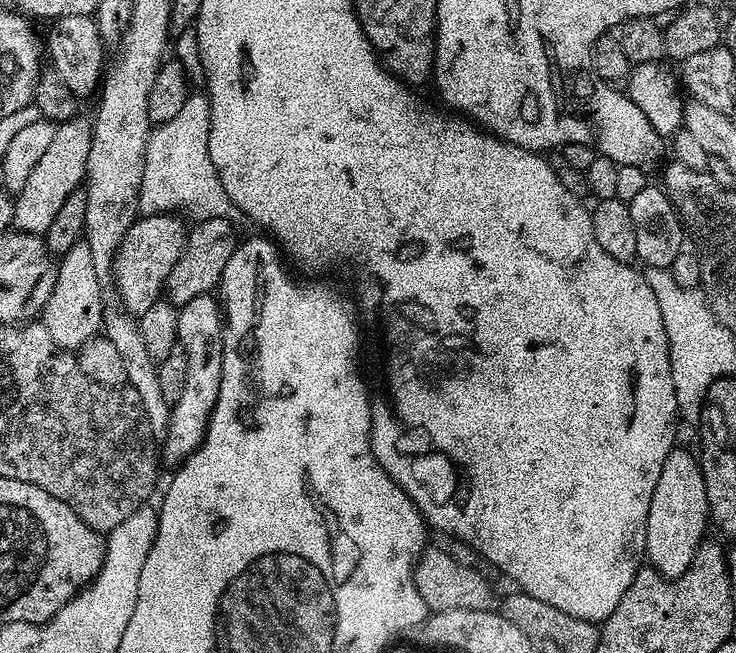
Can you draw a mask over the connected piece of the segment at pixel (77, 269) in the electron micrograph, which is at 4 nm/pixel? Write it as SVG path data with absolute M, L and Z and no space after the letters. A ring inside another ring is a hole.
M83 242L76 243L59 261L56 290L48 299L47 311L57 312L60 316L45 315L42 320L44 328L50 330L50 338L54 338L58 347L65 350L78 350L91 336L101 331L101 317L88 316L91 312L101 311L100 288L102 288L102 282L94 270L94 262L90 258L88 245Z

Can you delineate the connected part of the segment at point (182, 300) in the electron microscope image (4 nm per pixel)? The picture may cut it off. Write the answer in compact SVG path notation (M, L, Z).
M229 218L197 219L196 224L187 229L184 252L174 262L174 270L170 270L168 280L164 284L164 292L168 303L177 306L191 302L193 298L215 293L220 286L222 270L226 270L226 262L230 262L230 254L234 254L238 237L236 228Z

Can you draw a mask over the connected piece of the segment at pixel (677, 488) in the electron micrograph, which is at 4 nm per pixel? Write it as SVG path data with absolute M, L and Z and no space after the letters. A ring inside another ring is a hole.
M677 446L666 458L662 466L662 474L658 474L658 486L654 486L654 498L650 498L650 514L646 522L646 542L644 543L644 556L647 563L655 568L664 579L676 580L682 574L686 574L686 570L691 566L694 554L700 549L705 539L704 531L707 528L710 528L710 517L700 461L693 453L691 456L683 446Z

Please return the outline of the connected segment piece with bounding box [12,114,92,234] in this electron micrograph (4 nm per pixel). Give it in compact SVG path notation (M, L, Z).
M77 114L72 119L56 124L54 139L42 153L42 158L34 162L34 170L15 193L12 205L12 224L19 231L44 234L57 215L62 202L70 194L81 187L85 179L86 162L90 158L90 142L92 141L92 120Z

